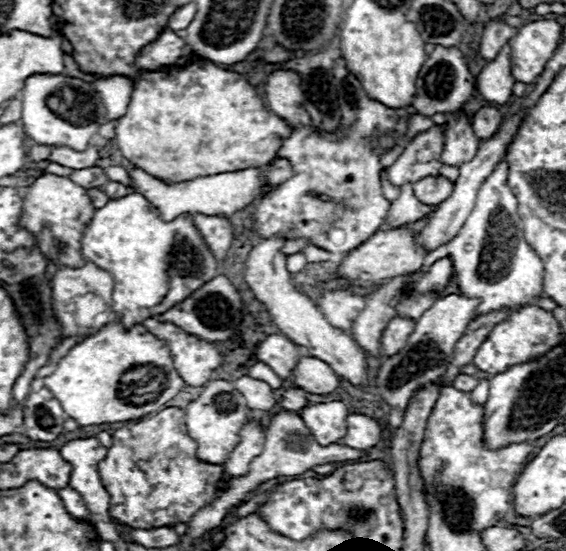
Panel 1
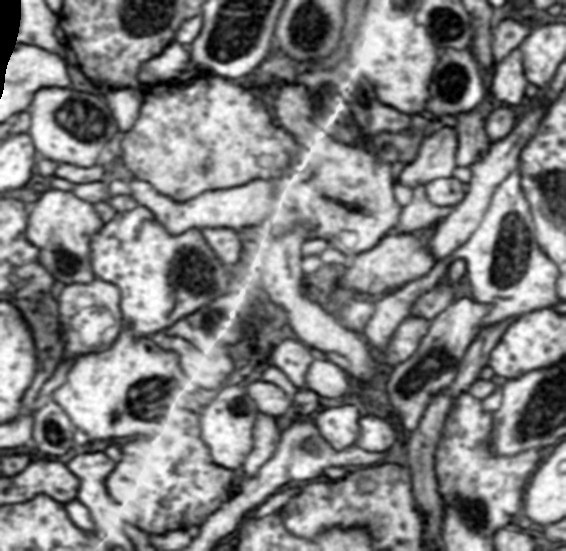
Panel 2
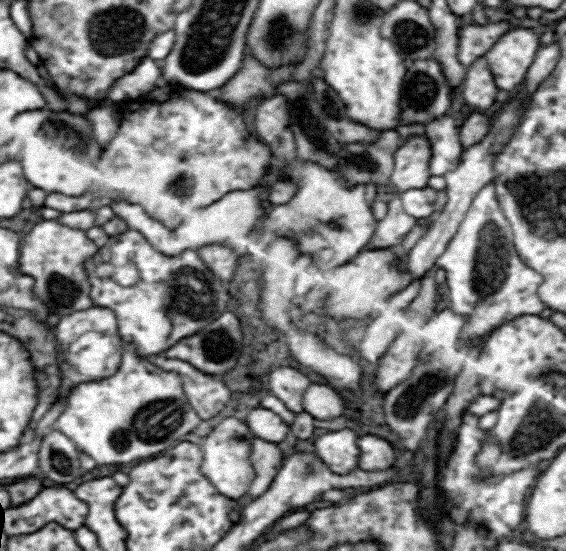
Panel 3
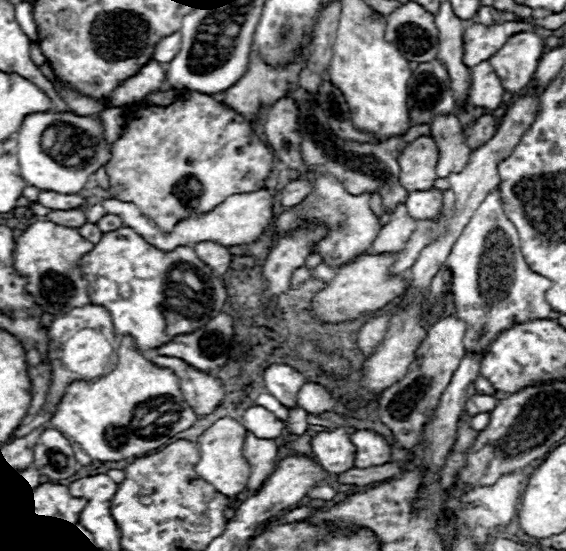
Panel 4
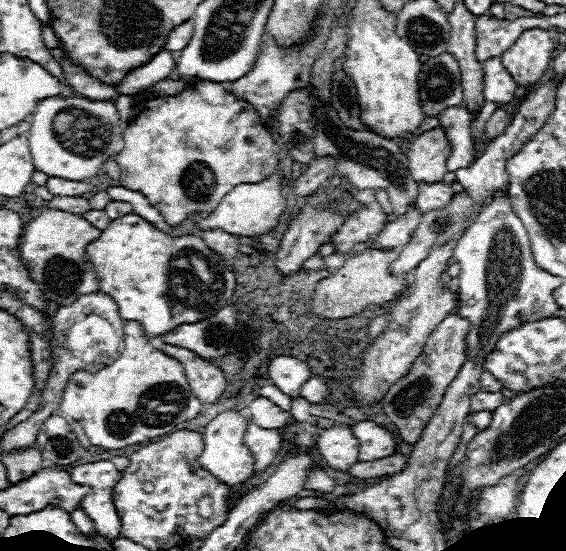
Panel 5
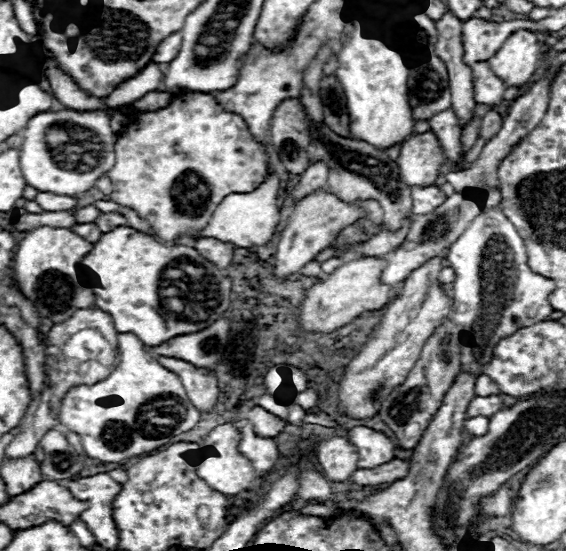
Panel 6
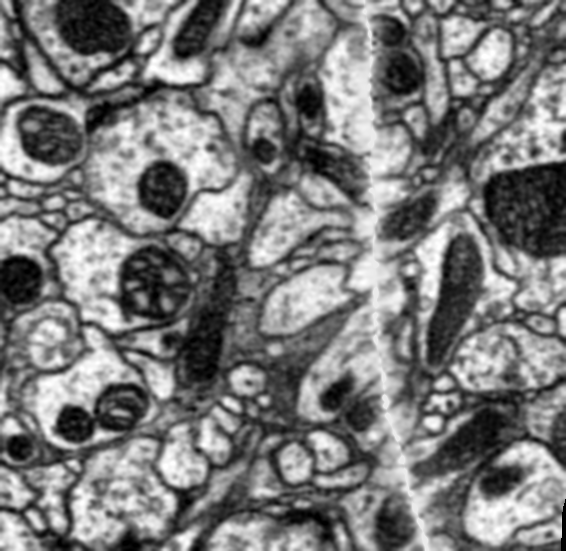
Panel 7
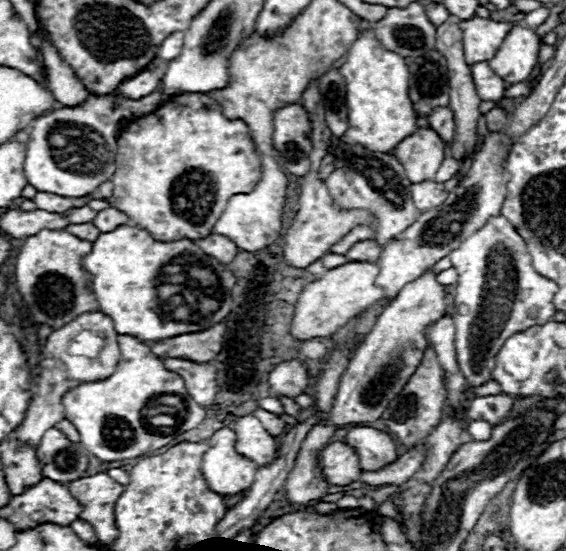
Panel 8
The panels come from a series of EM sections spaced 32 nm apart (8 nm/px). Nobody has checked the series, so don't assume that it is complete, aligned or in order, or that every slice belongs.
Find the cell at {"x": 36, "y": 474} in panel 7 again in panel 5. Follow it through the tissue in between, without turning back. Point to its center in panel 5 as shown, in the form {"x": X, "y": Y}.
{"x": 102, "y": 477}

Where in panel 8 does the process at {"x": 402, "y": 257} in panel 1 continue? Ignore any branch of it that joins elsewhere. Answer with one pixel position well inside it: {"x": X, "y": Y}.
{"x": 324, "y": 307}

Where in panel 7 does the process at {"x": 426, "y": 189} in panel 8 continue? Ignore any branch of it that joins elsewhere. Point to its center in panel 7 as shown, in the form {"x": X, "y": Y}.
{"x": 391, "y": 192}

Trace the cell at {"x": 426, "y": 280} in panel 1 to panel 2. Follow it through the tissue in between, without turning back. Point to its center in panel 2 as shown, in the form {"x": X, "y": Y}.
{"x": 456, "y": 273}

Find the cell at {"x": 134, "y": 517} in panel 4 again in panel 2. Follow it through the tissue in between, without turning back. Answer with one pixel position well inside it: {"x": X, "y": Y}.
{"x": 168, "y": 482}

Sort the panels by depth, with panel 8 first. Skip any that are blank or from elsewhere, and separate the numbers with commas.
8, 7, 6, 5, 4, 3, 2, 1

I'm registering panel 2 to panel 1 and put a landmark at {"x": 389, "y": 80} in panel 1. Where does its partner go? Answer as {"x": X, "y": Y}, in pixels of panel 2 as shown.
{"x": 401, "y": 83}

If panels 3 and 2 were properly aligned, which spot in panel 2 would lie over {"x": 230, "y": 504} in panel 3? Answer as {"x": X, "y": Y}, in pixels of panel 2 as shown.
{"x": 228, "y": 475}

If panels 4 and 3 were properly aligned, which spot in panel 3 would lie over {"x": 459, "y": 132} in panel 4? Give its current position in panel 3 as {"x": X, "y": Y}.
{"x": 454, "y": 129}

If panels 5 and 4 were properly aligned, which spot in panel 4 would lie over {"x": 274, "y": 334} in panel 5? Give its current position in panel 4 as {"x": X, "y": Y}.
{"x": 269, "y": 343}

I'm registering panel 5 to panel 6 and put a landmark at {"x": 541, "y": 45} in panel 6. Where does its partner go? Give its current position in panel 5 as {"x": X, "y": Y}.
{"x": 553, "y": 42}

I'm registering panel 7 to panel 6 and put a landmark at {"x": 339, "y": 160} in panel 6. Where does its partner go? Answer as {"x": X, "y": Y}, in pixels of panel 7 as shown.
{"x": 311, "y": 162}

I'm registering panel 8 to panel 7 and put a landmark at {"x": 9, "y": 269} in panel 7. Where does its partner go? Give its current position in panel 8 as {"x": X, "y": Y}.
{"x": 43, "y": 283}

